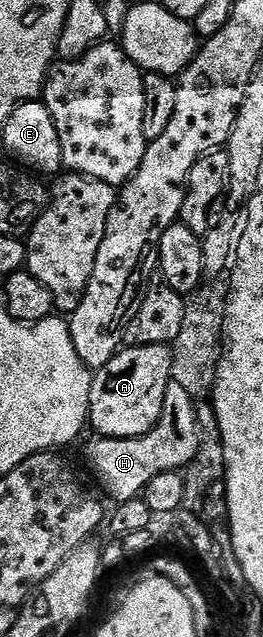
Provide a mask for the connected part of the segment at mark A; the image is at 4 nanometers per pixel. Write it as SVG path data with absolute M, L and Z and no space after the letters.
M130 346L118 349L113 359L96 371L91 384L89 397L90 427L97 429L96 433L102 438L141 438L159 420L163 412L163 400L167 396L172 364L172 349L169 346Z

